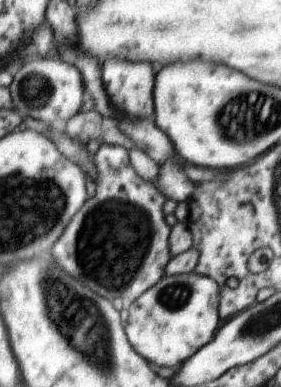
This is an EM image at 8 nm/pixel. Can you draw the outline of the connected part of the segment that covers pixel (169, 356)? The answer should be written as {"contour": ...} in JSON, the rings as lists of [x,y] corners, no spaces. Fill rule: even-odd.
{"contour":[[[197,272],[165,276],[151,290],[147,290],[135,302],[127,304],[129,317],[126,321],[126,331],[129,341],[146,360],[163,367],[179,367],[187,362],[202,347],[208,345],[216,337],[222,315],[219,315],[221,305],[221,286],[216,279]]]}

